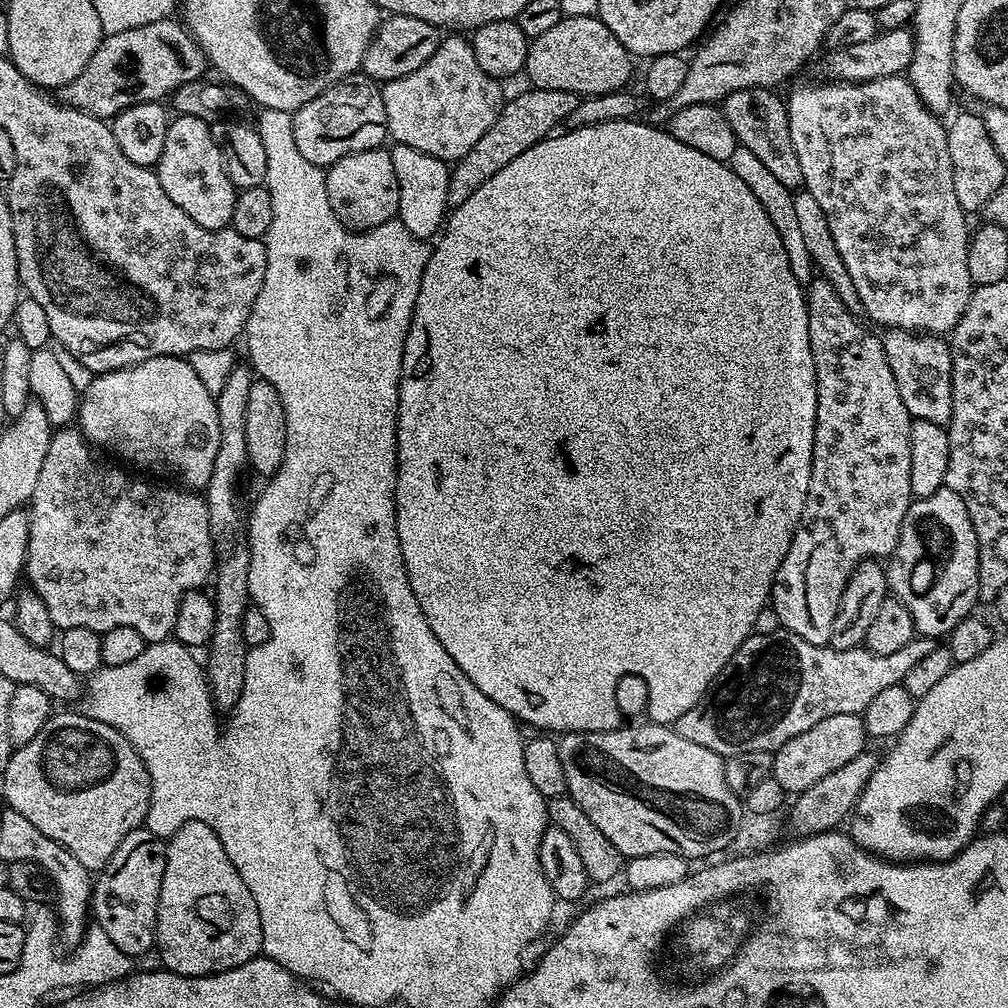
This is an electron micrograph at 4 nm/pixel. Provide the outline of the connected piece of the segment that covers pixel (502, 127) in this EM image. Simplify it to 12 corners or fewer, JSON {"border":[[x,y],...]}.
{"border":[[529,87],[448,173],[466,202],[502,166],[547,140],[581,97]]}

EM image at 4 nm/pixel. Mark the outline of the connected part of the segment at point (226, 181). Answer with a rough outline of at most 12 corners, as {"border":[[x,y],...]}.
{"border":[[177,115],[154,171],[198,226],[231,225],[238,189],[209,121]]}

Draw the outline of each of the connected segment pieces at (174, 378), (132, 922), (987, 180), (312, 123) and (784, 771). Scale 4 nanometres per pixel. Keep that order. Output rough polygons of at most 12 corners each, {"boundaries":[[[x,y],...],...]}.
{"boundaries":[[[187,359],[96,374],[89,445],[207,489],[215,395]],[[138,827],[92,885],[95,927],[153,951],[166,844]],[[975,111],[947,125],[954,191],[979,213],[1006,166]],[[339,80],[292,113],[321,166],[388,136],[381,85]],[[833,714],[776,749],[772,776],[805,792],[865,751],[863,715]]]}

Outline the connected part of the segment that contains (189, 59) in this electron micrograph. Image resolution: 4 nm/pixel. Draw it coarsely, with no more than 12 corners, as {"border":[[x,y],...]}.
{"border":[[176,18],[101,40],[61,104],[108,122],[200,80]]}

